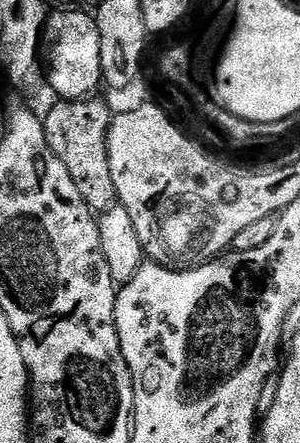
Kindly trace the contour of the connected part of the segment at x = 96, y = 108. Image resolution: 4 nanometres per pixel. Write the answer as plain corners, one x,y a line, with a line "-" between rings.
65,98
49,113
44,113
45,137
59,162
67,166
79,195
94,214
109,211
117,204
115,181
111,178
109,161
109,128
114,113
98,98

